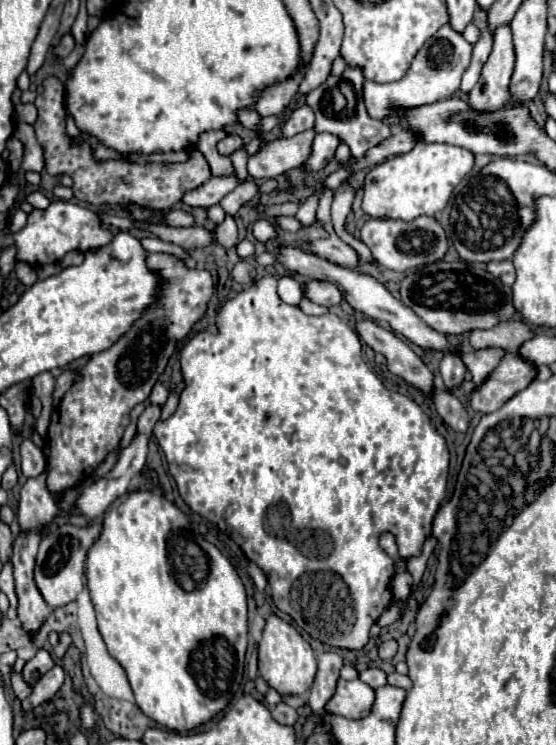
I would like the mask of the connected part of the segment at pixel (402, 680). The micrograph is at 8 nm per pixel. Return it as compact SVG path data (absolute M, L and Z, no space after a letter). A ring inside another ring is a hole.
M394 672L394 674L388 676L388 684L390 684L390 686L404 688L404 690L410 690L410 688L412 688L412 680L410 680L408 676L404 676L404 674L398 674L398 672Z

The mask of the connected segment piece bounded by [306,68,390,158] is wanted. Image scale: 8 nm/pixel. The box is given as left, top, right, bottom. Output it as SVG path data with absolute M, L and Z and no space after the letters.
M346 68L340 76L328 76L318 88L310 90L306 94L306 104L312 108L316 122L314 132L328 132L338 136L342 142L346 142L352 150L352 158L364 156L364 152L376 144L380 144L384 138L390 138L390 128L382 120L374 120L368 116L364 100L362 100L362 84L364 76L358 68Z

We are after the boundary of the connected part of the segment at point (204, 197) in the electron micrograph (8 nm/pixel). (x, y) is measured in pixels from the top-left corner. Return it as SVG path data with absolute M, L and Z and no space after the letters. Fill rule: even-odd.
M232 172L230 176L212 176L206 184L202 184L202 188L194 188L190 192L186 192L186 196L182 198L188 206L202 206L202 208L210 208L214 204L218 204L228 192L232 192L236 186L240 184L236 172Z

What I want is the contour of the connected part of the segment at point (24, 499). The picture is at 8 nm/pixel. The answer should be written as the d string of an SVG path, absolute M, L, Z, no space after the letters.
M46 472L36 478L28 478L26 484L20 490L20 508L18 508L18 520L20 528L26 530L38 530L42 532L52 518L56 516L56 500L50 496L50 490L46 488Z

